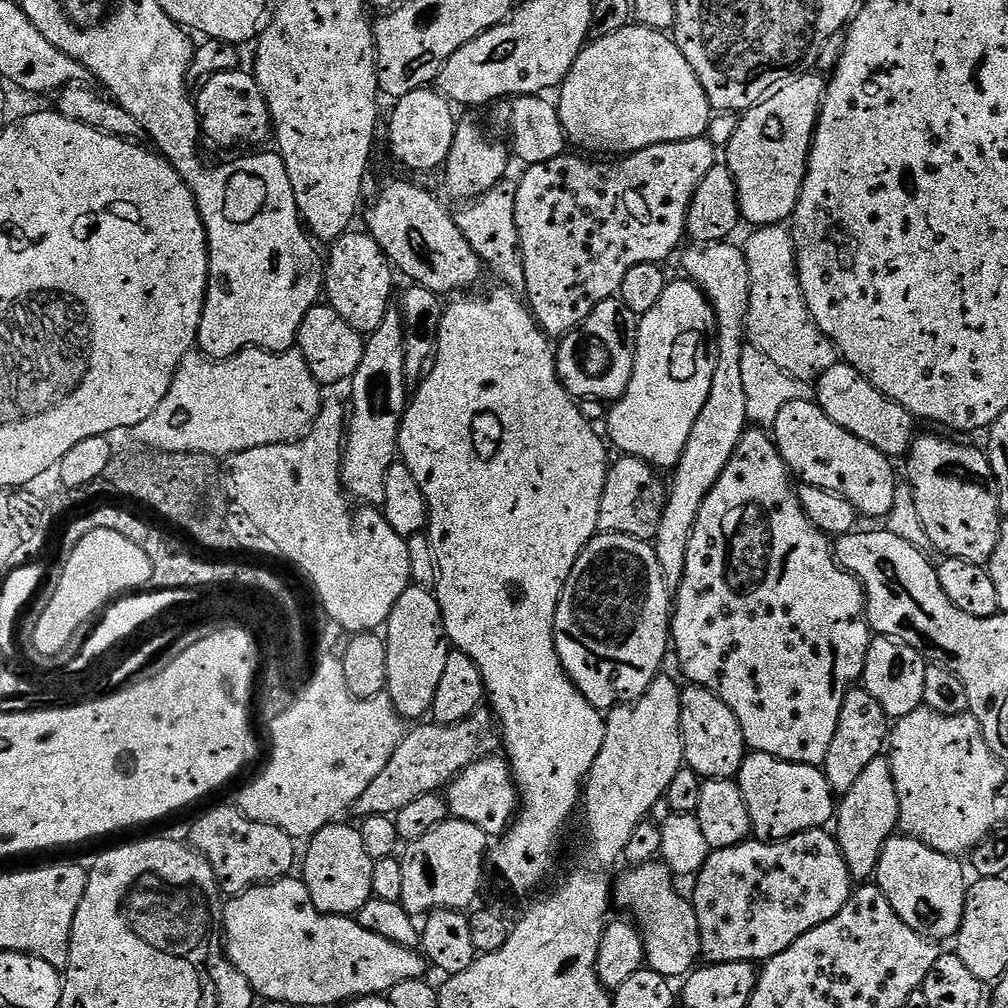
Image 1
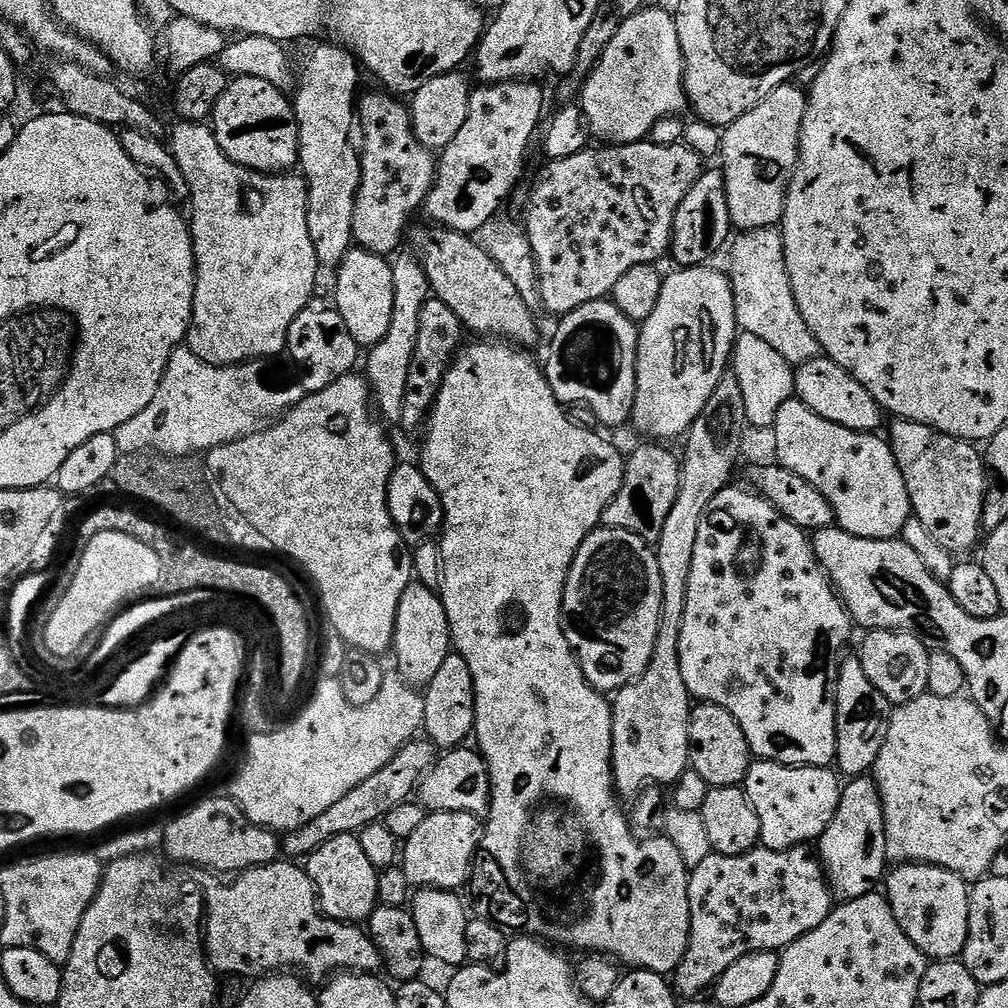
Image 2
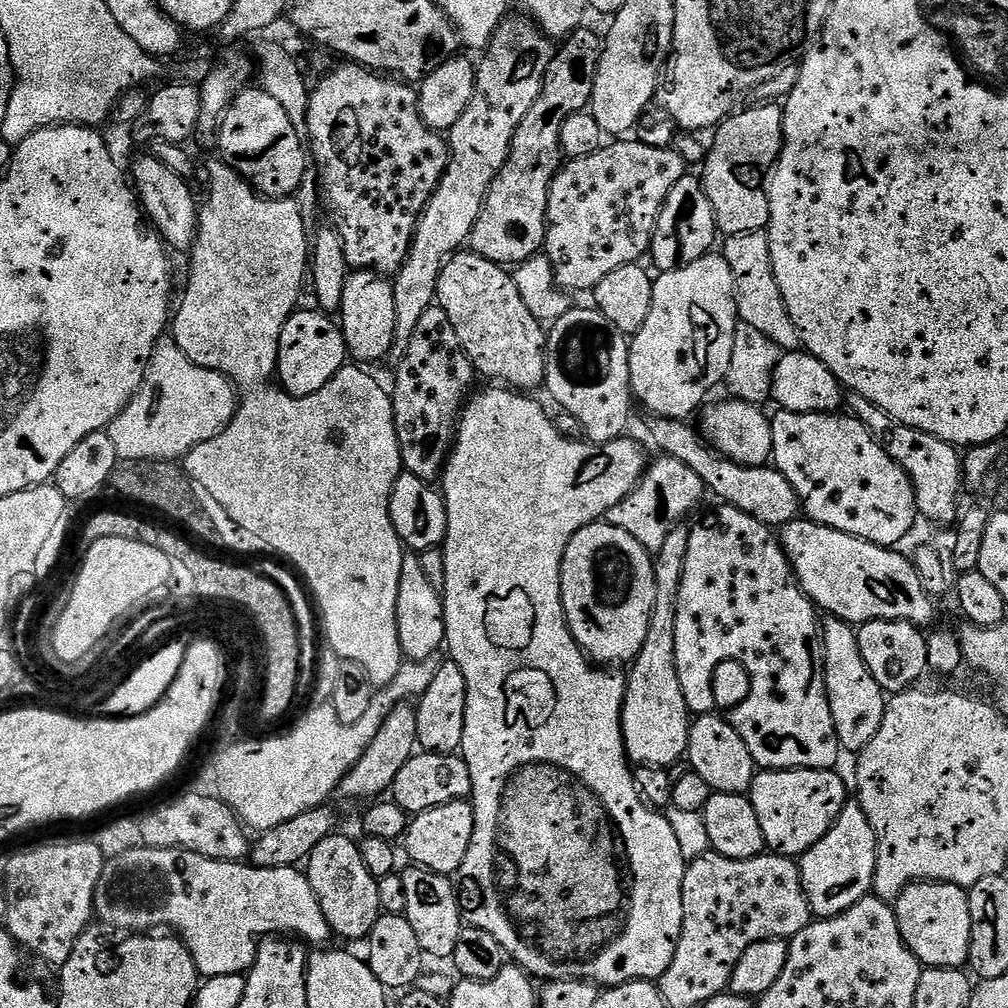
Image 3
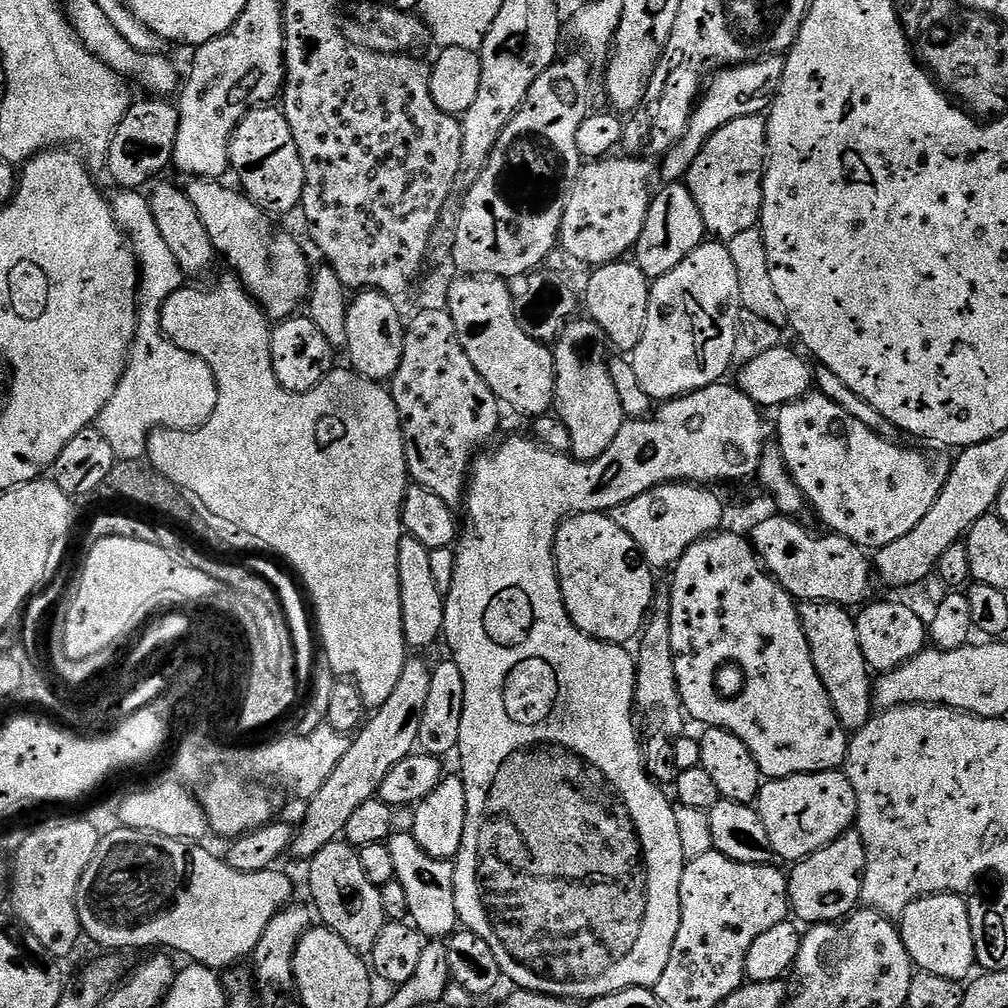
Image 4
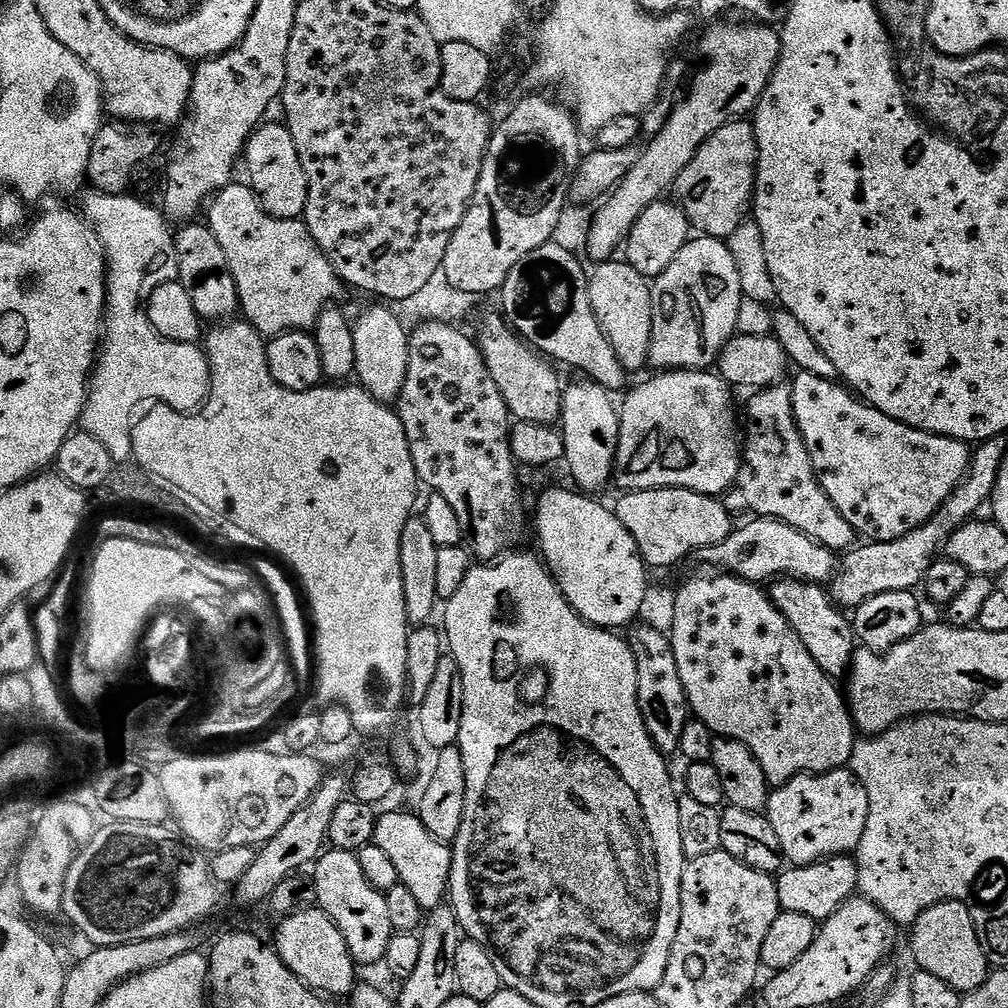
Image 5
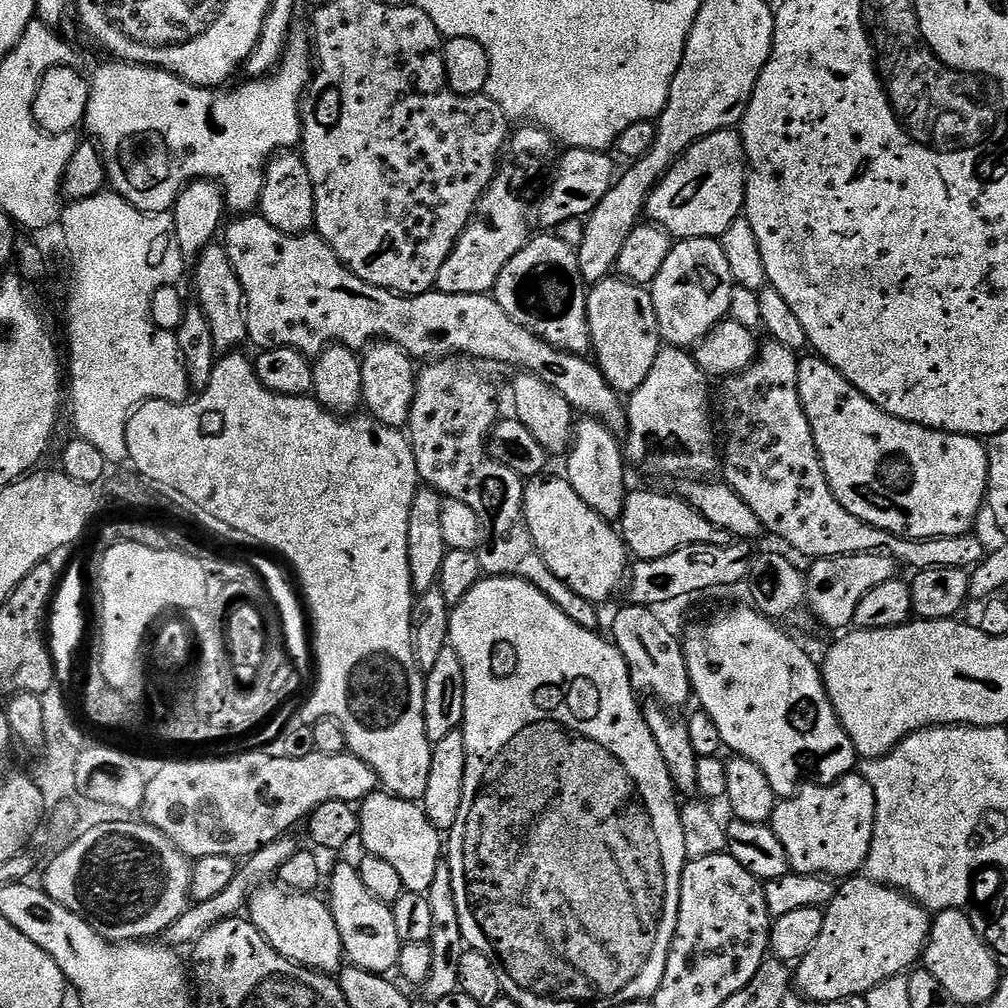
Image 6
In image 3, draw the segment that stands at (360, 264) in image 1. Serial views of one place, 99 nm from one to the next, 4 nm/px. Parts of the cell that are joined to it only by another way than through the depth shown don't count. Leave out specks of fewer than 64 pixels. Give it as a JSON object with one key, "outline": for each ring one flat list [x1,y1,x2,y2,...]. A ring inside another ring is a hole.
{"outline":[[353,271,346,282,346,290,342,290,338,323,344,332,348,354,353,361,364,366,372,366,368,364,382,359,383,356,391,357,392,347,396,341,392,280,378,272]]}

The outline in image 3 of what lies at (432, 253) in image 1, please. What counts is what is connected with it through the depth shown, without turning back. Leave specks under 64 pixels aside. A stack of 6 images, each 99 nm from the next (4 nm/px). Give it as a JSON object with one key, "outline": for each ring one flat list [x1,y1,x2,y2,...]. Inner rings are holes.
{"outline":[[471,250,461,251,445,264,438,278,436,299,439,307,446,310,454,326,454,334,458,334,458,342,462,342,473,368,483,379,485,376,488,382,499,382,525,394,545,383,548,375,548,332,545,325,526,308,514,275,507,267,477,256]]}

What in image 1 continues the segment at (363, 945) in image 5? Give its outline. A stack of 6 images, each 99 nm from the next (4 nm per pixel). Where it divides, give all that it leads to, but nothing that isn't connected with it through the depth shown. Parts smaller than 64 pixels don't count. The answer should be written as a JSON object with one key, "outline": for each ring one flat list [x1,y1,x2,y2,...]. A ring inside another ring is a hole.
{"outline":[[345,822,327,824,318,834,307,841,308,853,303,853,302,879,314,906,323,916,351,916,373,899,374,862,366,854,366,845,362,843,359,827,352,828]]}

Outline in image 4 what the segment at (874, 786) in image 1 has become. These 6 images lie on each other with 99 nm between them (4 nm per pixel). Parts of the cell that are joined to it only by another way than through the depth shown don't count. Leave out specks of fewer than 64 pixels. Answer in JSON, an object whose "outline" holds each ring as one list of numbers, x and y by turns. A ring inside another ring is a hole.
{"outline":[[849,830,842,833,834,843,827,844,804,860,795,861,791,868,787,873,788,903,791,915,797,921,805,920,808,926,830,924,843,921,857,911,866,870,866,846,859,832]]}

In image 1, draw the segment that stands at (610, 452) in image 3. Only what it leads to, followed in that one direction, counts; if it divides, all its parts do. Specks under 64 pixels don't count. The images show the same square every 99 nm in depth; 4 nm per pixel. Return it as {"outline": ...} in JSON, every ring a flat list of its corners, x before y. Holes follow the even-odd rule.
{"outline":[[496,286,489,296,468,296,465,300,456,300,445,307,435,357,419,384,420,389,417,392,415,389,411,393,408,409,405,410,400,423,398,456,408,467,410,474,414,474,414,482,418,482,426,498,428,507,426,535,434,546,440,571,434,595,444,619,444,635,455,651,466,654,466,658,474,658,474,666,482,670,486,700,498,721,502,733,502,748,508,763,512,765,512,778,516,782,518,815,512,821,511,828,497,843,501,844,497,848,495,845,490,856,490,864,491,867,492,864,496,867,497,874,504,879,505,886,514,895,528,896,535,888,542,887,547,882,548,875,556,868,564,827,567,826,572,811,575,808,577,811,581,803,584,781,587,780,594,766,594,758,598,758,604,741,605,713,595,708,568,677,568,671,558,658,552,627,560,595,570,578,570,570,574,570,574,562,578,562,582,550,598,532,598,506,602,506,602,490,606,486,610,467,609,449,602,436,600,441,594,424,582,416,579,403,564,389,564,383,556,373,553,341,540,329,536,319,528,311,527,303,505,286],[640,862,633,868,636,868,633,872,624,872,617,880,615,877,615,907,633,912,628,914,634,917,644,937,647,967,669,978,683,978,697,967,701,959,698,918,692,901,687,895,680,896,672,871,663,862]]}

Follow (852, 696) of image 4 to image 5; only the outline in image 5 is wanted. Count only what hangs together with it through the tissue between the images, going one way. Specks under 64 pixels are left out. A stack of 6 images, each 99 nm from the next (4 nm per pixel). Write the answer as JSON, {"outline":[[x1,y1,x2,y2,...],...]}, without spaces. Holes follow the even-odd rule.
{"outline":[[780,578,767,589,767,593,782,618,790,622,794,634,802,638,802,646,810,650,810,658,818,662,820,669,833,678,847,677,852,667,852,657,858,651,858,641,851,619,845,609,832,599,829,589,818,584,807,584,804,580]]}

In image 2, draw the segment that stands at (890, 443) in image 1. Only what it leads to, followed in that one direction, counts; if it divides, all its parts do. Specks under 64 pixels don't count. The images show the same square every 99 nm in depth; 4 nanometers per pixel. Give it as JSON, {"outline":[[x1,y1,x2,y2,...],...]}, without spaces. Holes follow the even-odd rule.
{"outline":[[821,354,815,360,799,365,795,373,795,399,801,400,806,407,814,410,814,414,826,418,826,422,838,422,838,426,846,426,855,432,871,433,879,429,876,427,880,423,885,423,885,413,879,402,870,394,870,390,866,390,862,382,855,380,849,372,842,370,842,366,838,366,827,356]]}

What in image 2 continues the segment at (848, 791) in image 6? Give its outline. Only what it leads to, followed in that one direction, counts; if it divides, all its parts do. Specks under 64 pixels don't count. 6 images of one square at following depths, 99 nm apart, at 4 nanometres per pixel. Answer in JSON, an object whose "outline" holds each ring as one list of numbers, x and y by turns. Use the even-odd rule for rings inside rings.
{"outline":[[757,759,749,766,742,787,754,806,754,814,758,814,763,847,781,852,819,841,840,801,841,789,832,788,832,774,832,768,796,768,773,760]]}

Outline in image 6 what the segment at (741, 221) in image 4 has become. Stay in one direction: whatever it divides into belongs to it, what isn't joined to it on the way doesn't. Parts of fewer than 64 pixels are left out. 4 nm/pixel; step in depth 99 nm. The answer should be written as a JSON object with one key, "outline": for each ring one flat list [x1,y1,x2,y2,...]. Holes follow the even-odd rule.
{"outline":[[736,130,715,132,691,144,687,152,673,164,656,188,648,195,646,216,658,228,663,228,673,241,706,238,715,240,744,210,744,181,746,161,744,143]]}

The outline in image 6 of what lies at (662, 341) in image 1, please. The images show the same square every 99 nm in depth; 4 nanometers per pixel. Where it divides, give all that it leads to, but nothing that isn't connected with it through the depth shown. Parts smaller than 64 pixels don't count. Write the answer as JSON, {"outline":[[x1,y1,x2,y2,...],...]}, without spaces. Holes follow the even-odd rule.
{"outline":[[694,238,673,243,666,262,662,262,662,270,658,270,658,278,654,278,650,285,654,310,658,314,661,341,674,348,695,349,728,316,733,287,730,265,726,263,726,254,722,254,719,239]]}

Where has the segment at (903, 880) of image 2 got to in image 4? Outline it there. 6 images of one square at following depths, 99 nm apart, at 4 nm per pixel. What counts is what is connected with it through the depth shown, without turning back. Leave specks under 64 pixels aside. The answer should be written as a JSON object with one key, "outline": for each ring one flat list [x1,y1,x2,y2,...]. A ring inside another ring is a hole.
{"outline":[[943,892,924,896,906,906,904,915,899,917,898,927,912,963,919,971,957,982,967,981,973,975,972,968,977,967,974,930,970,930,968,900,963,895]]}

